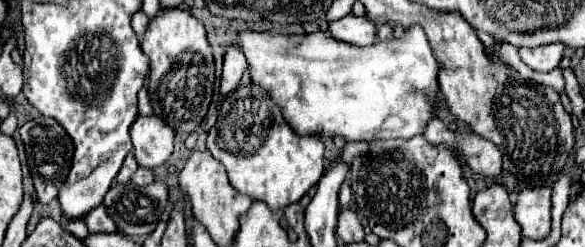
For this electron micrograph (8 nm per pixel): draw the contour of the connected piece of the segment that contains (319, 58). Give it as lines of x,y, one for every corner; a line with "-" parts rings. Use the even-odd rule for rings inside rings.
413,24
403,30
401,38
391,36
389,40
375,42
369,46
351,46
331,38
329,34
317,30
303,36
281,36
281,34
255,34
241,32
239,46
251,66
251,80
263,86
275,104
283,108
283,116
291,122
291,128
299,134
327,134
343,136
345,140
365,140
371,138
403,138
409,140
423,134
429,120
435,118
437,102
437,72
439,62
431,50
431,44
421,26

